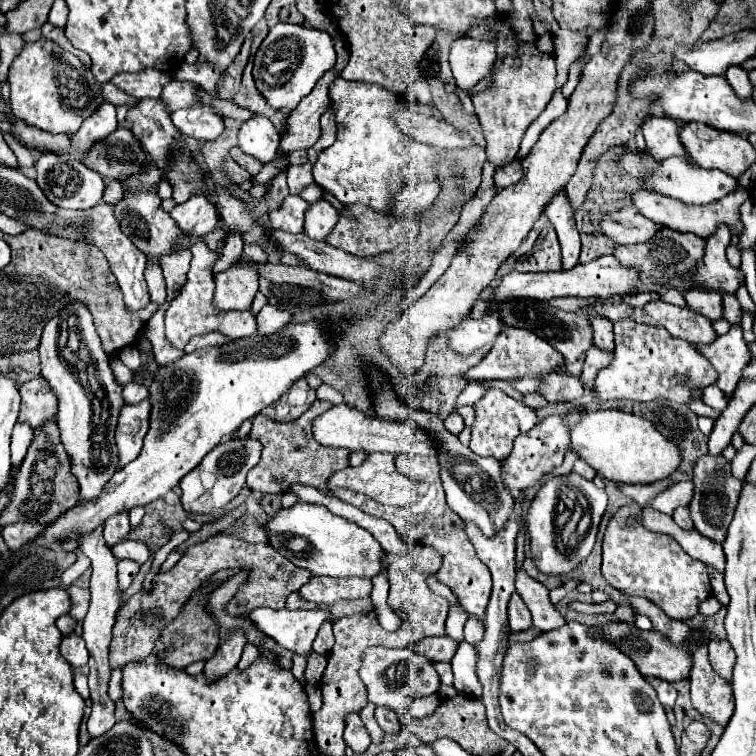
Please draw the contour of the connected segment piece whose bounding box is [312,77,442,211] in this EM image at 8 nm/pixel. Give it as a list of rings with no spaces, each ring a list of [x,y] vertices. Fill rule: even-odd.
[[[338,77],[330,85],[330,99],[332,99],[332,113],[336,117],[338,137],[336,137],[334,145],[320,151],[320,155],[312,167],[316,185],[322,187],[326,193],[332,193],[344,205],[364,205],[374,211],[386,211],[394,197],[388,187],[390,177],[400,175],[402,167],[412,167],[412,175],[420,183],[422,181],[440,181],[440,159],[442,159],[440,151],[432,145],[412,141],[408,135],[404,135],[396,127],[396,119],[392,115],[406,109],[406,105],[404,105],[404,103],[408,103],[406,97],[400,97],[388,89],[384,91],[384,87],[380,87],[380,85],[358,83],[358,81],[348,81],[348,79]]]

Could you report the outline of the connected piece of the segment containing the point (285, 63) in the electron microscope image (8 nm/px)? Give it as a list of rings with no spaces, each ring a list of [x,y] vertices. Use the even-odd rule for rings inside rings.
[[[278,23],[272,27],[268,37],[262,41],[256,57],[254,57],[254,81],[266,101],[278,111],[296,109],[300,99],[306,97],[316,81],[336,65],[334,41],[326,31],[294,25],[294,23]]]

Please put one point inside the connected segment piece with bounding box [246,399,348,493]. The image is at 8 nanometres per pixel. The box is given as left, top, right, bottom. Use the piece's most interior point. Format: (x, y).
(290, 454)

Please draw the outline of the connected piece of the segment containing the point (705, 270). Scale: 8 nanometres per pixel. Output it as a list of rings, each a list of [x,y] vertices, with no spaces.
[[[720,223],[716,235],[710,235],[706,241],[706,255],[704,263],[700,263],[700,271],[690,275],[688,279],[676,283],[680,291],[692,285],[704,285],[720,293],[736,293],[740,281],[744,281],[744,273],[734,269],[726,261],[726,247],[730,245],[730,229]]]

